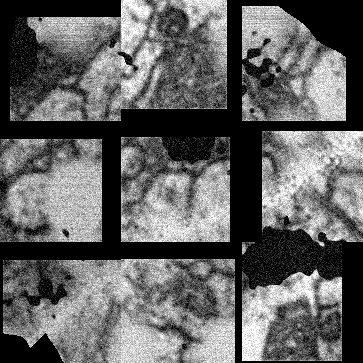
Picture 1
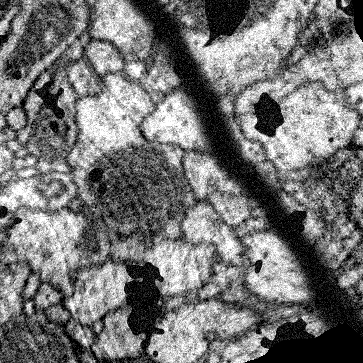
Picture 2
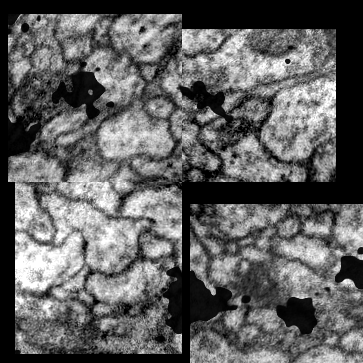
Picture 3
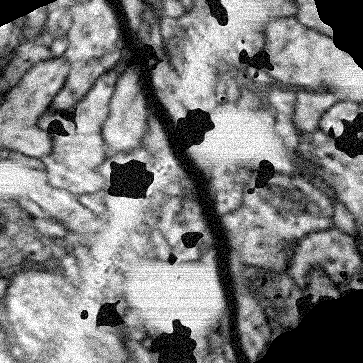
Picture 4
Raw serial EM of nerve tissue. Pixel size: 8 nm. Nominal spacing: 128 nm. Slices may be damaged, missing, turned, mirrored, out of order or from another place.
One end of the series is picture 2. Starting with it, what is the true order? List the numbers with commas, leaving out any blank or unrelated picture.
2, 1, 3, 4

